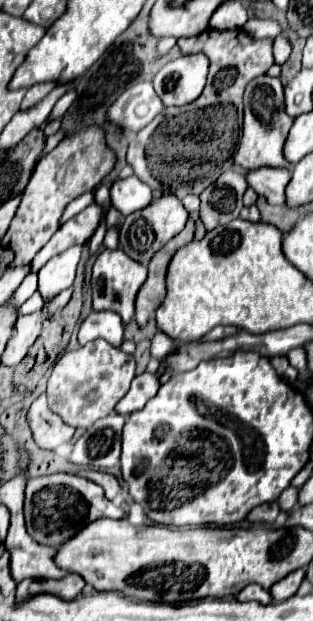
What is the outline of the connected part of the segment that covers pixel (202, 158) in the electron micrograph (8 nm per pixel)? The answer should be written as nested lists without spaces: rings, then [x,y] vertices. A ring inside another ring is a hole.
[[[208,29],[206,33],[178,39],[178,47],[182,55],[190,53],[204,53],[210,59],[210,73],[208,83],[202,91],[202,95],[184,107],[166,107],[158,117],[154,117],[152,123],[148,123],[144,129],[136,133],[136,137],[130,141],[126,161],[134,169],[134,175],[142,179],[146,185],[150,185],[156,193],[174,193],[178,199],[184,199],[188,193],[200,195],[206,187],[212,185],[224,171],[234,169],[234,153],[238,149],[240,141],[240,129],[242,129],[242,95],[246,85],[258,77],[264,75],[272,65],[272,39],[254,39],[242,29],[234,31],[216,31]]]

